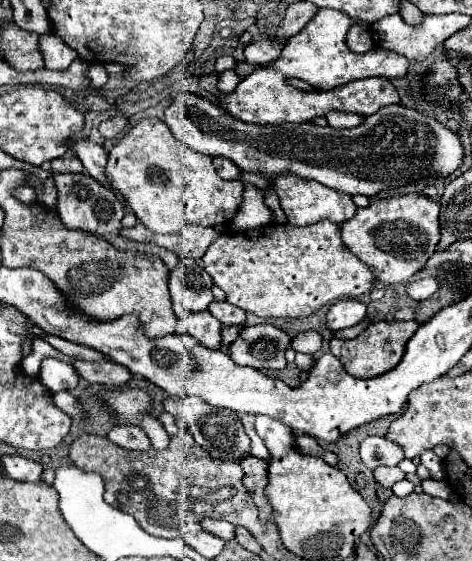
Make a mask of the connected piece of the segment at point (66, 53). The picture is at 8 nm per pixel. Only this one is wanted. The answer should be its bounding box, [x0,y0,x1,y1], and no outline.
[40,33,76,71]

